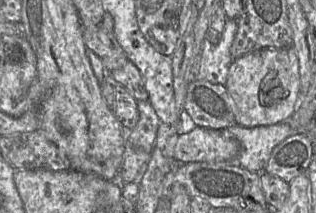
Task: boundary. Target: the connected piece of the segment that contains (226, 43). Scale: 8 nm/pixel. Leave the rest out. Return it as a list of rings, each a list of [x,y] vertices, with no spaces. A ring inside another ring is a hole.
[[[229,19],[217,44],[204,40],[196,79],[225,85],[232,63],[231,46],[237,30],[237,19]]]

